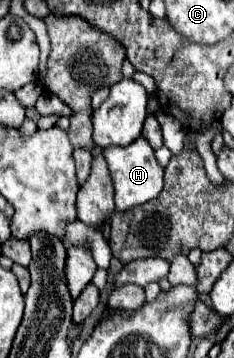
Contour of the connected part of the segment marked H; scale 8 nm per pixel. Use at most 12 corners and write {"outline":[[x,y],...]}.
{"outline":[[141,135],[103,151],[115,211],[147,203],[163,189],[163,167]]}

